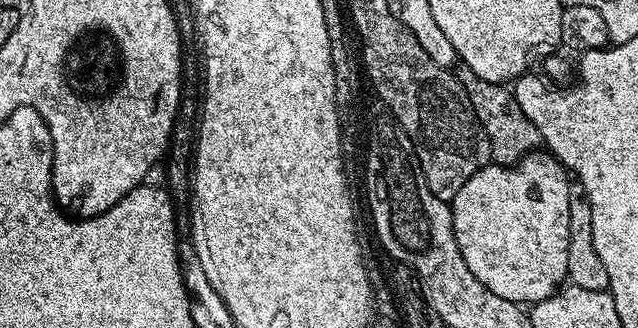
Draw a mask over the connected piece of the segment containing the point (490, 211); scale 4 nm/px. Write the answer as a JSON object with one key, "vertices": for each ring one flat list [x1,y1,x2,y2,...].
{"vertices":[[534,153,512,165,479,169,455,193,451,206,459,253,463,253,467,269,495,297,532,305,554,295,566,282,568,178,552,155]]}

